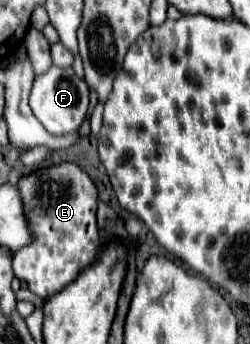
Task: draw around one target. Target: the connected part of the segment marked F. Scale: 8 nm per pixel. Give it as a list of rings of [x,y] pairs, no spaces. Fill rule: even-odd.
[[[51,67],[47,73],[39,75],[35,79],[33,91],[31,91],[31,111],[33,115],[41,121],[41,125],[51,133],[51,135],[65,135],[71,131],[77,131],[83,119],[87,117],[87,107],[89,107],[89,87],[83,79],[79,79],[71,67]]]

